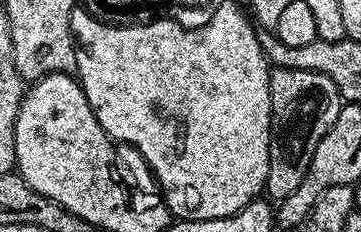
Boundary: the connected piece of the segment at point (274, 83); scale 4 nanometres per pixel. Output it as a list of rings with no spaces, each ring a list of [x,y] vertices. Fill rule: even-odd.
[[[274,68],[269,75],[269,94],[271,95],[271,111],[273,112],[273,134],[269,140],[269,166],[264,192],[280,203],[287,195],[299,188],[299,183],[307,175],[307,167],[311,167],[311,155],[315,155],[315,147],[319,147],[319,139],[323,139],[331,131],[331,123],[339,115],[343,104],[336,84],[325,74],[311,70],[291,70]]]

